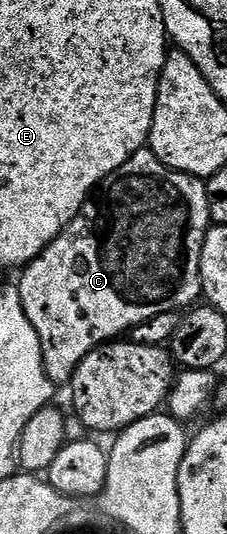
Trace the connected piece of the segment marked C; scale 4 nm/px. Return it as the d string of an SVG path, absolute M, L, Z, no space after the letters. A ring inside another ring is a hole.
M148 147L140 149L135 155L131 155L127 159L127 163L123 163L123 167L116 169L105 180L95 199L86 201L84 209L61 232L61 236L56 237L35 260L24 266L23 272L20 274L20 276L22 275L21 281L16 282L19 295L23 299L23 311L27 311L27 319L31 319L31 327L35 327L35 335L39 335L41 340L45 370L54 386L68 386L72 382L79 363L83 363L83 359L87 359L87 355L91 355L91 351L95 351L100 345L110 344L132 334L134 327L139 323L147 323L147 319L155 319L155 315L188 310L196 302L193 300L202 296L201 256L203 255L203 243L210 228L209 190L206 182L202 178L192 177L186 173L167 168Z

